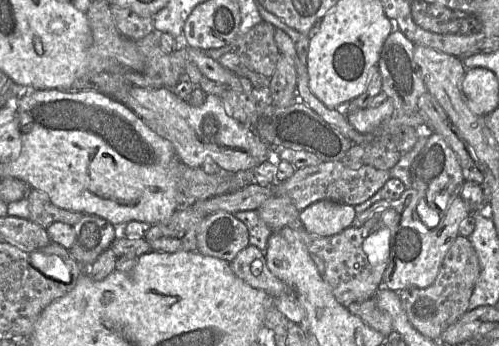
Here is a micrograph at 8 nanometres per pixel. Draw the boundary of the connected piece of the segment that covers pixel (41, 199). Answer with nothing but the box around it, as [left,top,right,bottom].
[27,189,83,228]

